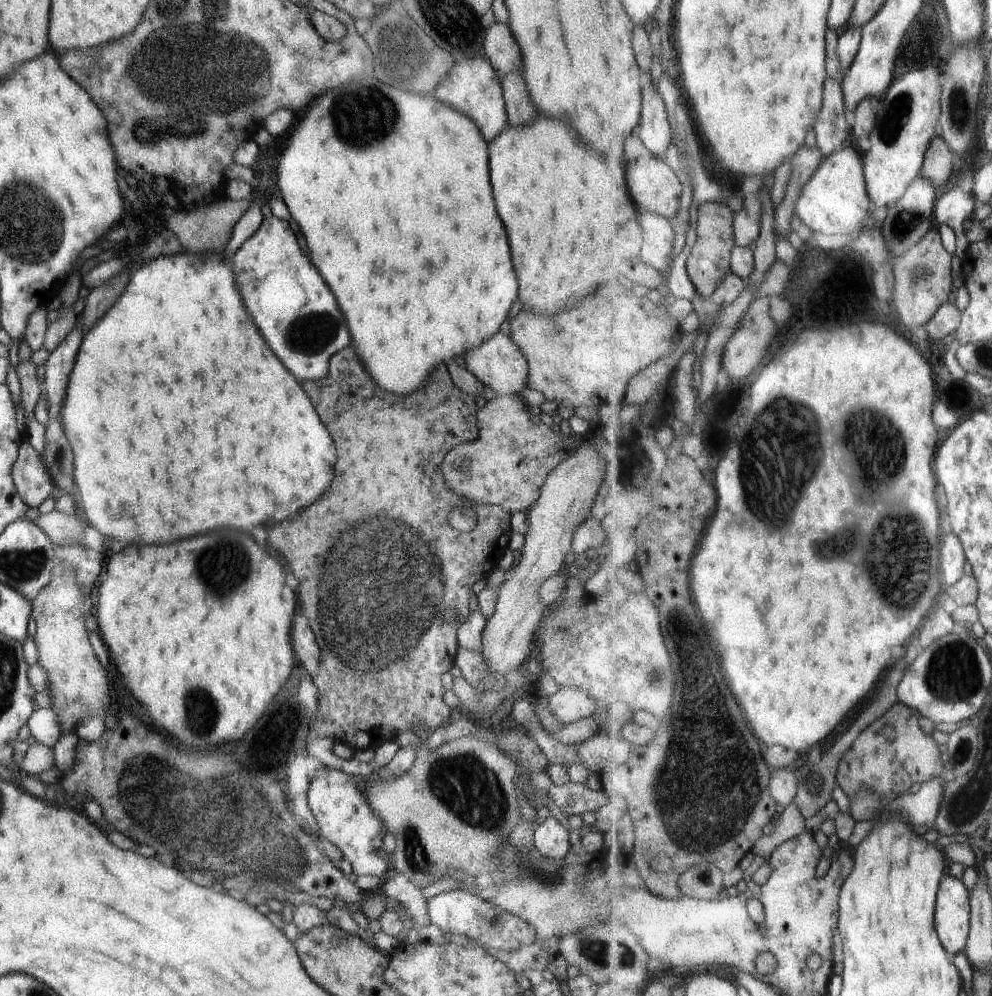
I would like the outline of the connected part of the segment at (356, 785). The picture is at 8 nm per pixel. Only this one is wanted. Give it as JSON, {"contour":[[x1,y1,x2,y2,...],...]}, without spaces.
{"contour":[[321,767,310,779,306,800,310,812,317,820,320,837,338,846,343,858,350,863,354,874,358,877,378,877,382,882,391,867,388,862,376,855,376,850,380,848,387,828,383,820,377,818,375,810,365,797,363,785,368,782,368,775,349,775,341,770]]}

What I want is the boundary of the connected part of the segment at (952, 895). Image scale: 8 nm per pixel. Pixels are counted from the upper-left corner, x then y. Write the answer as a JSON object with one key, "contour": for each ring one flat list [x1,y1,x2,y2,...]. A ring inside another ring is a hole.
{"contour":[[945,874,937,904,937,929,942,942,952,955,969,945,972,930,972,894,962,880]]}

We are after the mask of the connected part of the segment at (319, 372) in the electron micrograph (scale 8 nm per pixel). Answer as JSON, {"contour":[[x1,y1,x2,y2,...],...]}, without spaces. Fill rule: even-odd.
{"contour":[[274,215,265,218,259,229,234,254,234,274,246,312,270,350,286,364,298,382,318,382,328,374,330,356,350,344,346,320,334,294,300,250,287,221]]}

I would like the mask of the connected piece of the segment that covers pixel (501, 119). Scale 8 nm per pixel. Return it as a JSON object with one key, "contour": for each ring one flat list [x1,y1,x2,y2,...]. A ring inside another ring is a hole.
{"contour":[[485,57,469,58,457,62,435,88,434,97,470,118,488,143,507,127,507,112,498,75]]}

